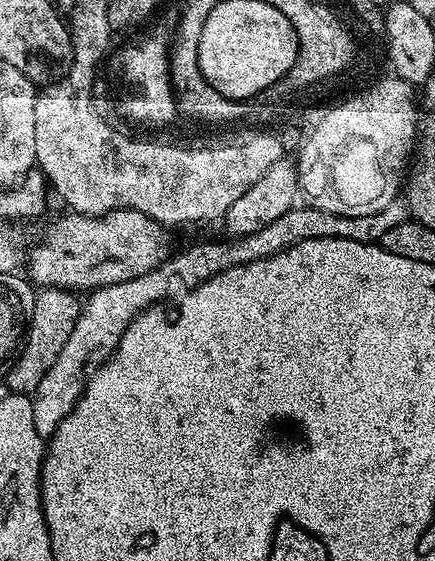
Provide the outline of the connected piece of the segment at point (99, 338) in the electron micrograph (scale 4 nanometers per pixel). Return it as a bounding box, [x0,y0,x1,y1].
[34,201,409,437]

